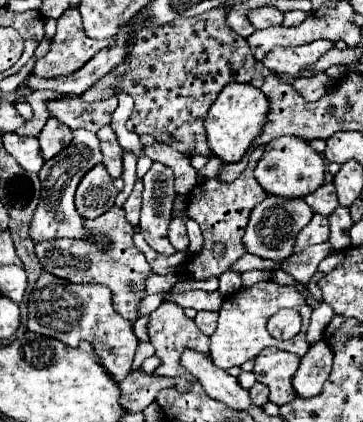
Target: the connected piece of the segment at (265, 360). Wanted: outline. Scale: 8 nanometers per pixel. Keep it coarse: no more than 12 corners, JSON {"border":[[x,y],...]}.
{"border":[[278,348],[254,358],[254,376],[268,400],[282,406],[296,394],[292,376],[300,360]]}

